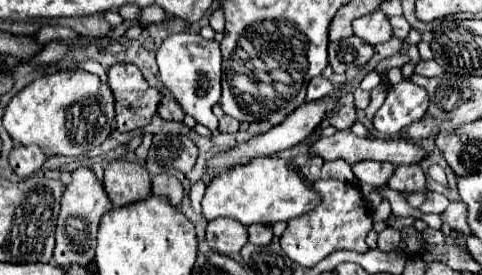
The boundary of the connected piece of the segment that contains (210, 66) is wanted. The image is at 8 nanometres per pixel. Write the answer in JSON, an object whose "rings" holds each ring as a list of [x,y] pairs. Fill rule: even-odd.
{"rings":[[[174,34],[168,36],[156,52],[160,78],[172,92],[178,104],[198,124],[210,130],[218,128],[218,120],[212,114],[212,106],[220,100],[220,78],[222,78],[222,54],[216,40],[204,40],[200,34]]]}

